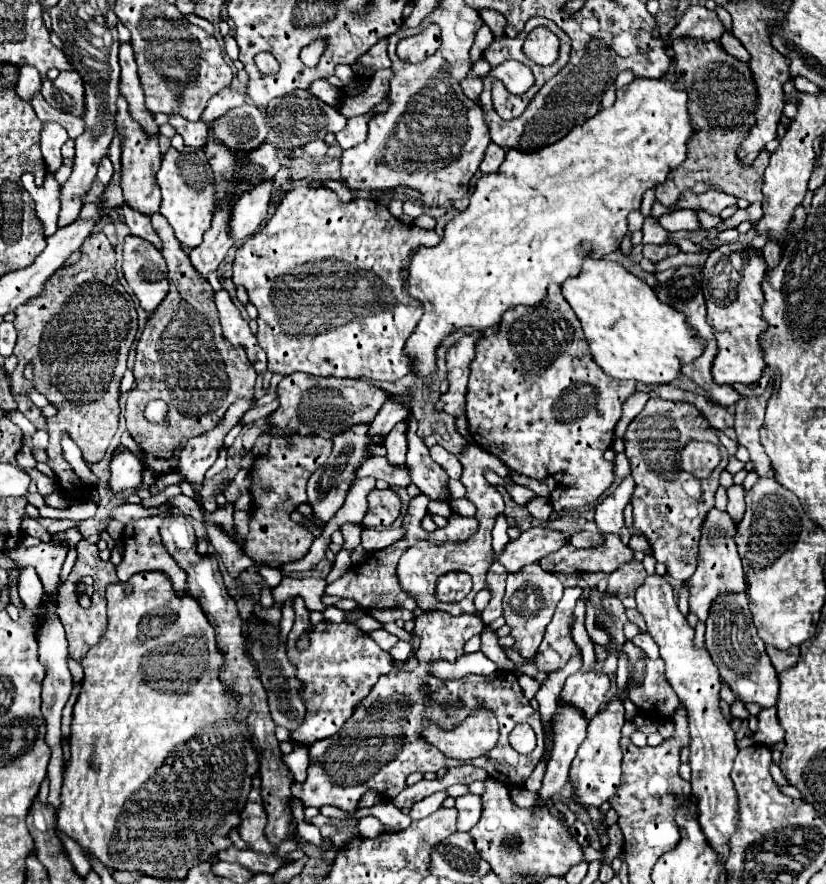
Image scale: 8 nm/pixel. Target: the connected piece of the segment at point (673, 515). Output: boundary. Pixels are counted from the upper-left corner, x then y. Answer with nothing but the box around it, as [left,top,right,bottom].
[625,398,729,582]

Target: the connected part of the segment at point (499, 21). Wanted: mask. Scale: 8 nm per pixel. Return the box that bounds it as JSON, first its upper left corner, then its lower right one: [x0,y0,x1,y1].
[479,10,505,36]

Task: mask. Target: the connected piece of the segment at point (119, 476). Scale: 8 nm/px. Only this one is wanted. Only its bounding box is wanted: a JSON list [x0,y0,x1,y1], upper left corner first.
[111,448,143,492]

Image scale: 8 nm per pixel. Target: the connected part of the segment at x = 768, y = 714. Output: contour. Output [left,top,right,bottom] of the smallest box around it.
[753,708,785,746]

